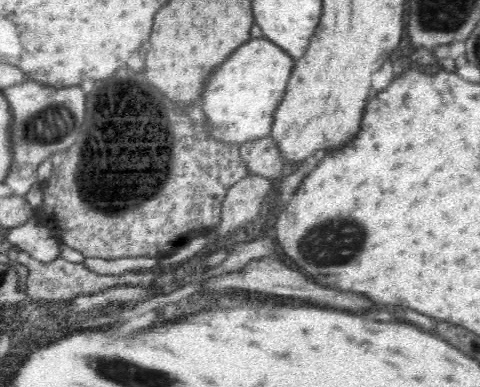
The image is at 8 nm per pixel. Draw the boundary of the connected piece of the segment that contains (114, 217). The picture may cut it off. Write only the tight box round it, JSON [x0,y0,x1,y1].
[38,69,250,260]

